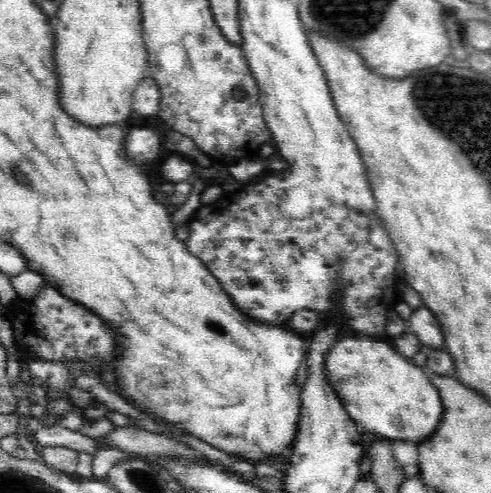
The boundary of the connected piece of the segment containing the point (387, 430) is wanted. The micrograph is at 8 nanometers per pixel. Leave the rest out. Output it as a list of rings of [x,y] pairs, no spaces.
[[[365,335],[337,340],[325,358],[325,366],[328,382],[334,388],[336,397],[362,432],[372,433],[378,439],[415,443],[428,440],[436,432],[443,415],[438,390],[431,384],[425,369],[418,368],[411,359],[401,355],[385,340]]]

